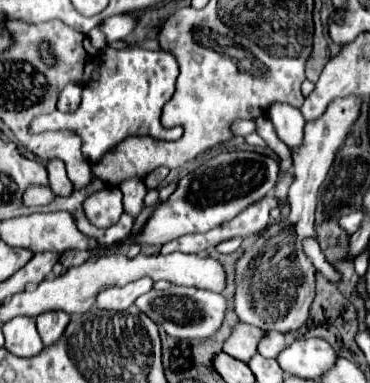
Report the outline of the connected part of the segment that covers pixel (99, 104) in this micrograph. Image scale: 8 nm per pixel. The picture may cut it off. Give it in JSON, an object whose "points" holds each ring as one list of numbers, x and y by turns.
{"points":[[107,46,101,54,101,65,83,86,82,100,73,114,59,110,33,120,31,132,71,130,83,140,83,156,93,164,119,146,129,136,151,136,155,140,179,140,183,128,165,128,161,124,161,108,175,92,179,68,173,55,140,47,115,50]]}

